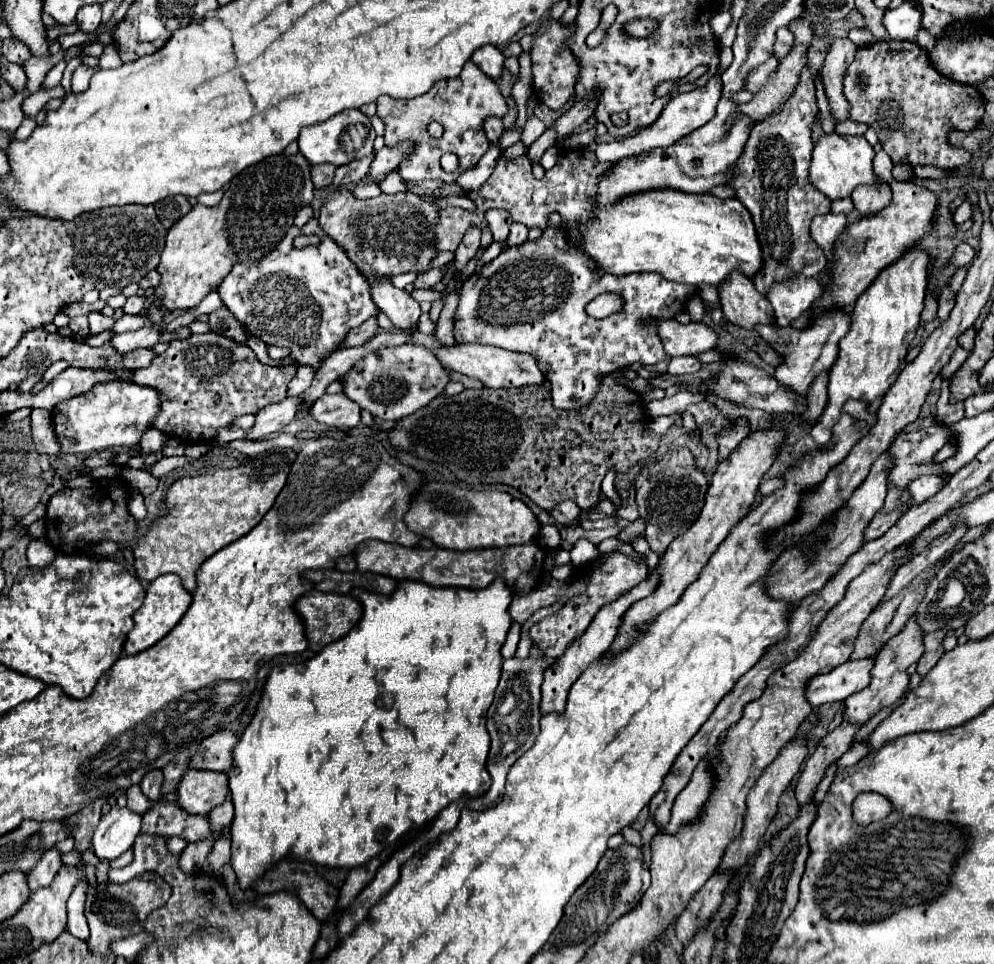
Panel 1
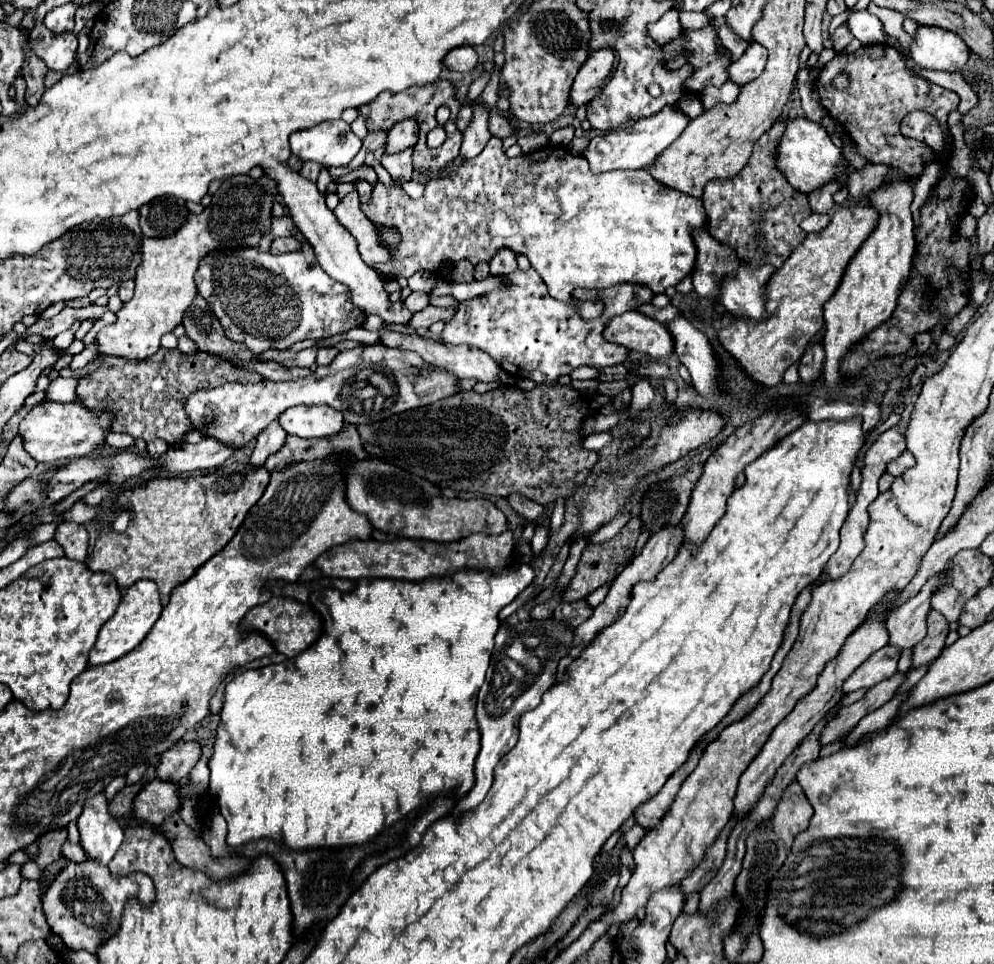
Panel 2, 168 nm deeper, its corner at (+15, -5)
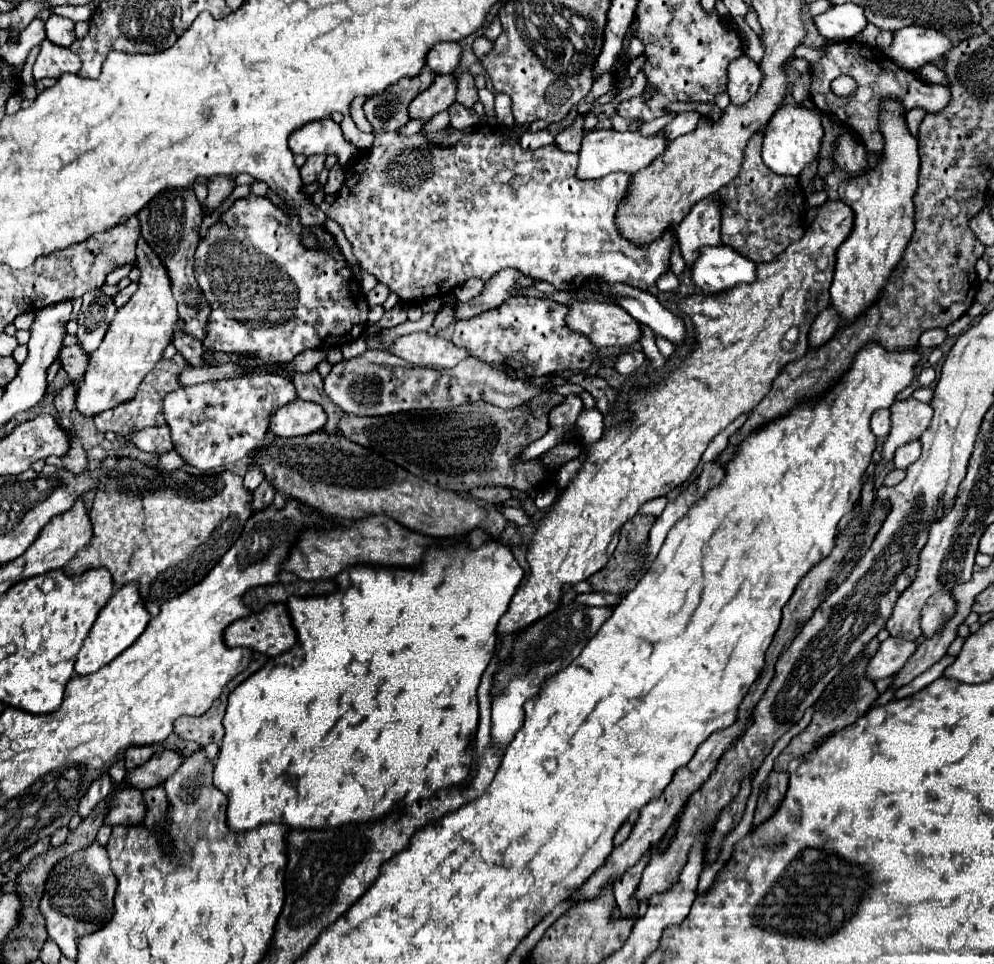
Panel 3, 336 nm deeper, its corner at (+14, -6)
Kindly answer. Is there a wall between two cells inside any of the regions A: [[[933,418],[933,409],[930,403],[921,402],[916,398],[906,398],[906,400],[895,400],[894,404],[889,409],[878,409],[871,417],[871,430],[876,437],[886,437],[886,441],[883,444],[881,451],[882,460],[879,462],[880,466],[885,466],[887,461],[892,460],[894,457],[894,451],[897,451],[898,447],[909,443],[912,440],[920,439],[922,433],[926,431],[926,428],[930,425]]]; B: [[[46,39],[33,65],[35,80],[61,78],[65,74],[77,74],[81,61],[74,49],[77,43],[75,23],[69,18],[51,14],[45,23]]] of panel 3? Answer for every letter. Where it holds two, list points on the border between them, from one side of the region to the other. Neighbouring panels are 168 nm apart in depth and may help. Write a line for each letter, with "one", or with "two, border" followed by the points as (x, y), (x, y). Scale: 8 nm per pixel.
A: two, border (889, 408), (890, 428), (886, 437)
B: two, border (46, 39), (49, 39), (56, 45), (73, 48)

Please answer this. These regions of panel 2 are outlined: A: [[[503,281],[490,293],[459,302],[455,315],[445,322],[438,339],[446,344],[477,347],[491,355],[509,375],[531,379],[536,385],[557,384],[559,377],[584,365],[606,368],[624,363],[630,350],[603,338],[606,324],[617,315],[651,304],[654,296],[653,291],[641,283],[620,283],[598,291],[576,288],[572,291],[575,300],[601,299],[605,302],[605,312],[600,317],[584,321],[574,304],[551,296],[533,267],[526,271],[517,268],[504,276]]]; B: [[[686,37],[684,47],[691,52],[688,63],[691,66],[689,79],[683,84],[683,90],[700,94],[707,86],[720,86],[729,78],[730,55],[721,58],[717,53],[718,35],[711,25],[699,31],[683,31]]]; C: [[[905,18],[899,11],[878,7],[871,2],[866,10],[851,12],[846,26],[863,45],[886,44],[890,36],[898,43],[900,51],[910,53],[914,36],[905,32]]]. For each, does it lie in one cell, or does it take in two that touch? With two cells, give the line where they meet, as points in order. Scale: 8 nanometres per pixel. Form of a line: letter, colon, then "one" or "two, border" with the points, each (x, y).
A: one
B: one
C: two, border (866, 9), (880, 20), (884, 31), (888, 35)

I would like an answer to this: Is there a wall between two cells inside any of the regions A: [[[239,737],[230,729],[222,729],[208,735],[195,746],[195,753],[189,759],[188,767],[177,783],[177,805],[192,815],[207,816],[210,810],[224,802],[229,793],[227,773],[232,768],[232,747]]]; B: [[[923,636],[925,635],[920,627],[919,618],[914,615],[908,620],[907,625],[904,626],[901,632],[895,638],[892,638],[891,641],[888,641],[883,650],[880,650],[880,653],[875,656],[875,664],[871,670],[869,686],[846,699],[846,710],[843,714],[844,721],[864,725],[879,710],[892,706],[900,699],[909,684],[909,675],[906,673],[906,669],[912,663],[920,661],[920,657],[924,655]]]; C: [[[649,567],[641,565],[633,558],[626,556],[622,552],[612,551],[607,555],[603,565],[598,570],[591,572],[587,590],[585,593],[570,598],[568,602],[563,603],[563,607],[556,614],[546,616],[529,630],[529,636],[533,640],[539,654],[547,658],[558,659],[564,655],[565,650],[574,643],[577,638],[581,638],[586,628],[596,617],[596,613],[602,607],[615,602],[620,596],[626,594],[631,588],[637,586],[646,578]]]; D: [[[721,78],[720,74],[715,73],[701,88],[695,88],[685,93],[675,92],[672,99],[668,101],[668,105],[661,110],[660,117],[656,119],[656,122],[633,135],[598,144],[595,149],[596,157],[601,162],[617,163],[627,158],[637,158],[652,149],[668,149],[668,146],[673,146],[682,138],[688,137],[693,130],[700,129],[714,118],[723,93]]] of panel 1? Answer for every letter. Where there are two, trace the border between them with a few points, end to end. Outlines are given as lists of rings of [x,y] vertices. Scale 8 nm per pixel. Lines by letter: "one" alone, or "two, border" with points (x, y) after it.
A: two, border (189, 769), (222, 771), (226, 774)
B: one
C: one
D: one

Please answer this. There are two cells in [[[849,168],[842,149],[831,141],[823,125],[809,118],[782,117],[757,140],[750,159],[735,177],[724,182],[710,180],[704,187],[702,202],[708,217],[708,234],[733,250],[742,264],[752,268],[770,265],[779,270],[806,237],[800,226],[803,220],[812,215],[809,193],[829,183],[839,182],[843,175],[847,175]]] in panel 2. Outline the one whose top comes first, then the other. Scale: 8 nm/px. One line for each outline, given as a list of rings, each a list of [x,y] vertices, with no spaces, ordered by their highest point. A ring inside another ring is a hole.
[[[780,118],[767,133],[757,140],[750,159],[747,160],[745,167],[735,177],[724,182],[710,180],[704,187],[702,202],[708,217],[708,234],[720,241],[722,245],[733,250],[742,264],[752,268],[770,265],[779,270],[784,266],[787,258],[792,255],[800,243],[803,243],[806,237],[805,231],[800,227],[801,223],[812,215],[808,196],[790,186],[785,173],[777,167],[778,140],[781,140],[781,136],[784,135],[787,123],[787,118]]]
[[[809,118],[788,119],[787,127],[776,151],[777,167],[785,173],[790,186],[807,196],[824,185],[839,182],[850,168],[842,149],[837,147],[825,127]]]

